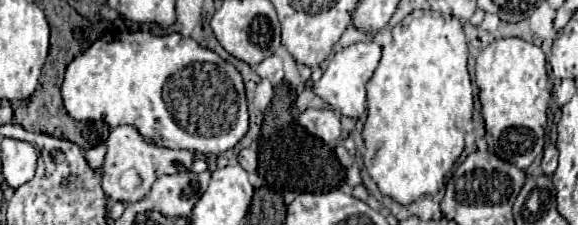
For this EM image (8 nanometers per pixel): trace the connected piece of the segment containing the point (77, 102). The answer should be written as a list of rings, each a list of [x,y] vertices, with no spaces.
[[[137,30],[101,36],[67,66],[61,94],[65,110],[75,120],[103,120],[109,128],[131,124],[149,142],[167,148],[221,154],[231,150],[249,130],[247,98],[237,68],[225,62],[217,52],[203,48],[193,38],[185,38],[179,32],[157,36],[151,30]]]

